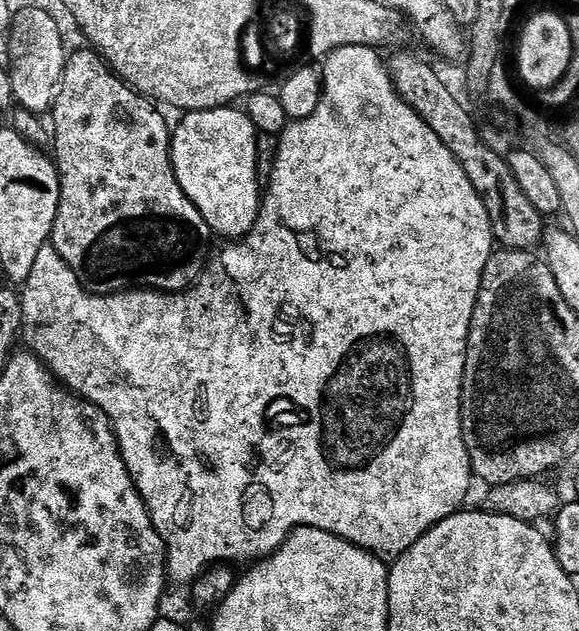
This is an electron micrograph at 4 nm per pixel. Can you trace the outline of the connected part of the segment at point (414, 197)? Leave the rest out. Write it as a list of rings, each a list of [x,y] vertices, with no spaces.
[[[338,47],[332,55],[327,56],[321,67],[323,91],[320,93],[320,103],[313,110],[311,116],[304,119],[288,122],[281,135],[278,136],[279,148],[275,151],[275,164],[271,167],[271,184],[266,184],[261,195],[259,215],[256,223],[246,238],[228,242],[219,252],[212,254],[206,263],[202,275],[196,280],[194,286],[178,294],[167,294],[164,291],[149,291],[146,289],[130,289],[117,291],[114,295],[92,295],[80,285],[78,277],[65,265],[65,261],[57,253],[53,246],[45,246],[41,253],[37,253],[37,261],[33,264],[33,273],[29,273],[29,281],[21,284],[21,302],[23,308],[23,323],[21,339],[27,342],[26,350],[36,355],[42,361],[44,367],[62,383],[68,391],[80,398],[99,407],[109,417],[111,428],[115,431],[115,440],[119,443],[119,451],[123,454],[123,460],[127,466],[127,472],[131,474],[132,481],[139,491],[139,496],[145,501],[147,512],[151,514],[151,520],[155,531],[161,537],[161,541],[167,546],[167,573],[172,584],[184,583],[190,585],[212,565],[236,565],[235,563],[254,564],[260,559],[272,555],[287,536],[299,527],[312,527],[339,535],[345,541],[357,545],[362,551],[370,551],[377,559],[394,561],[400,555],[404,555],[422,535],[431,527],[435,527],[443,519],[448,519],[456,511],[464,506],[467,494],[471,491],[473,476],[471,474],[471,462],[469,453],[465,449],[463,440],[463,426],[461,425],[461,401],[463,400],[463,374],[465,373],[465,357],[467,356],[467,341],[471,332],[471,318],[477,305],[477,297],[481,289],[481,281],[485,273],[485,265],[489,257],[494,254],[495,240],[493,238],[492,225],[489,213],[483,204],[469,178],[461,169],[461,165],[454,159],[449,148],[438,140],[429,125],[425,123],[402,100],[395,91],[388,75],[384,56],[373,47]]]

